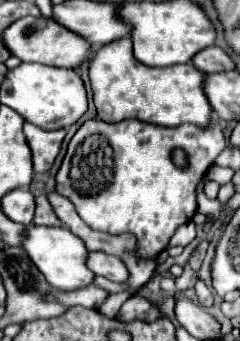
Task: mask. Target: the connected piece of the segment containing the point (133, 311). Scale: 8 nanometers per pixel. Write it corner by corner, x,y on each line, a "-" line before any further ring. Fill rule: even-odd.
140,294
132,296
130,300
126,300
126,302
122,304
120,312
118,312
118,320
124,320
124,322
128,322
128,320
154,322
154,320
158,320
160,316
162,316
160,310
158,310
154,304
150,304
146,298
142,298

